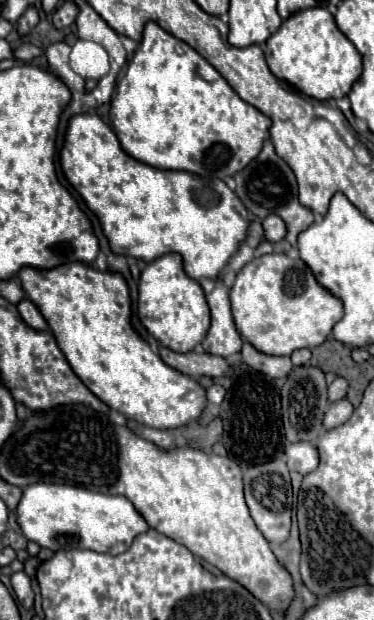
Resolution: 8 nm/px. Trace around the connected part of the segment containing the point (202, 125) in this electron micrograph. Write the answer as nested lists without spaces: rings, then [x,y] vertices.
[[[155,22],[145,24],[139,48],[127,62],[127,72],[117,80],[117,92],[111,100],[109,116],[121,148],[131,158],[155,168],[185,170],[209,178],[225,178],[243,170],[261,152],[271,126],[271,120],[255,106],[241,100],[227,80],[201,54]]]

